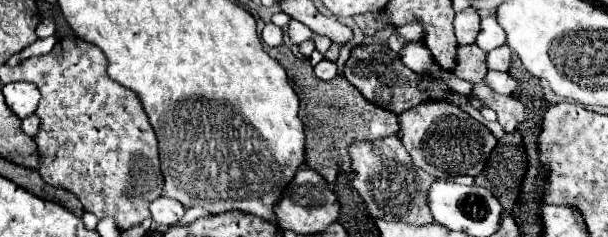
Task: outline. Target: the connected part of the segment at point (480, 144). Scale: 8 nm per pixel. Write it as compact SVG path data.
M424 102L402 112L400 140L410 152L414 164L436 178L454 178L460 174L478 176L498 142L484 124L448 102Z

